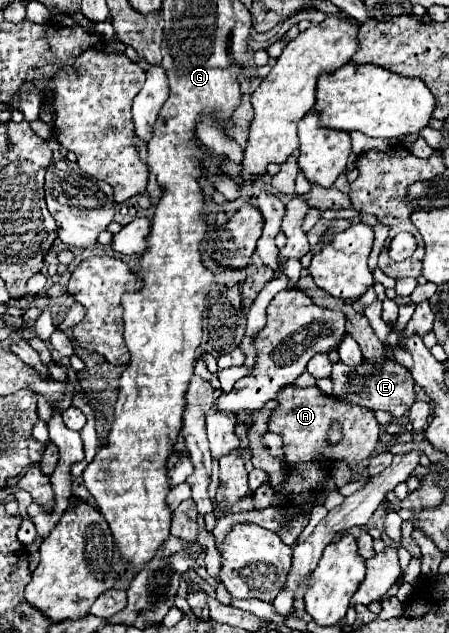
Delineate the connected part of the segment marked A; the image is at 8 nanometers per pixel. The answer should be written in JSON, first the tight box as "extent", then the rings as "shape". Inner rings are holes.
{"extent":[253,385,381,509],"shape":[[[295,385],[285,387],[277,397],[279,407],[273,411],[269,421],[269,431],[283,437],[285,463],[289,467],[287,481],[283,483],[283,491],[275,493],[271,483],[261,485],[255,491],[253,503],[257,509],[267,507],[289,507],[289,509],[305,509],[309,501],[315,501],[323,495],[323,481],[329,473],[325,461],[341,461],[347,465],[357,465],[371,457],[377,441],[381,425],[373,417],[373,411],[367,411],[359,405],[341,403],[335,397],[323,395],[317,387],[297,389]],[[333,421],[339,421],[343,427],[343,441],[337,445],[327,443],[327,431]]]}

